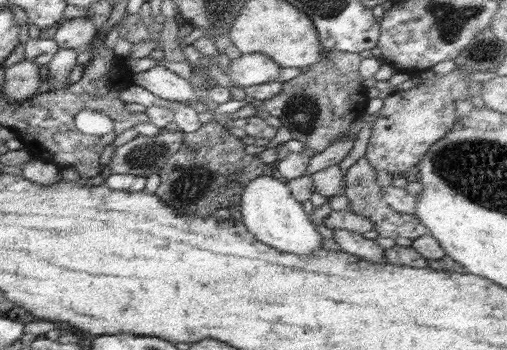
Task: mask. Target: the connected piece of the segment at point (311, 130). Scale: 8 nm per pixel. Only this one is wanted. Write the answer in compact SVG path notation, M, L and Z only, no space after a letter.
M326 51L324 60L301 69L301 75L283 82L283 91L277 96L257 103L269 115L276 117L291 132L291 137L303 143L306 152L321 153L341 137L350 137L353 126L369 113L369 85L365 85L360 68L365 57L361 53Z

